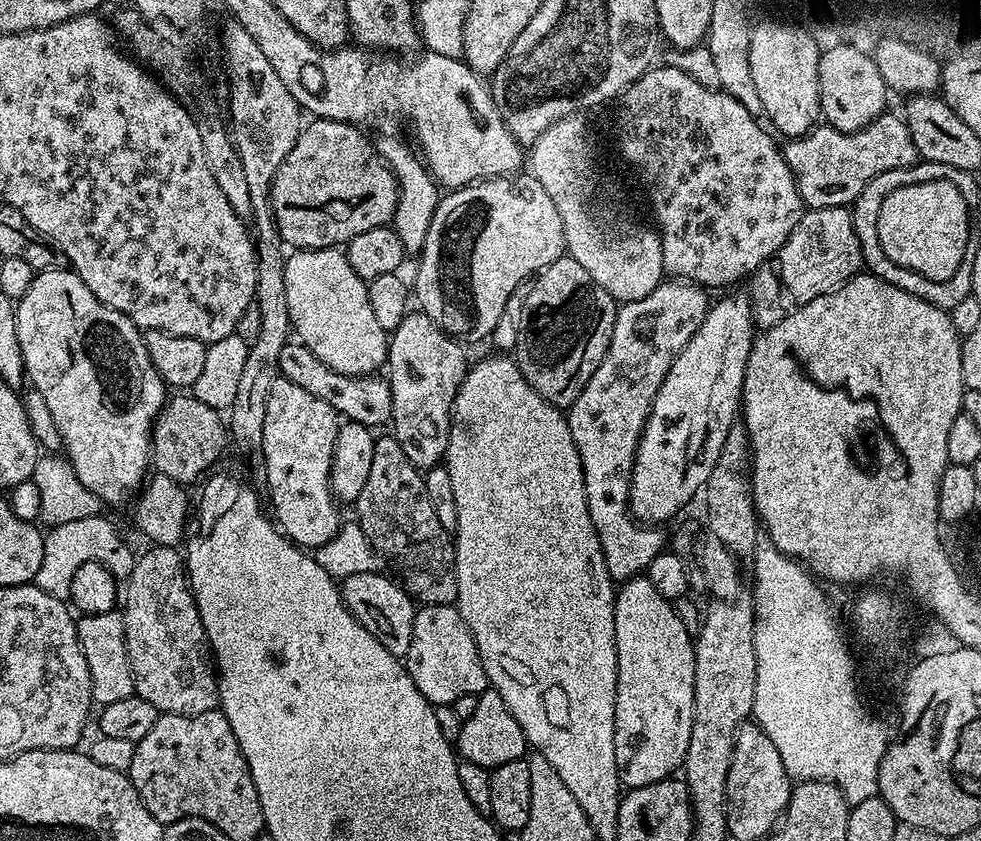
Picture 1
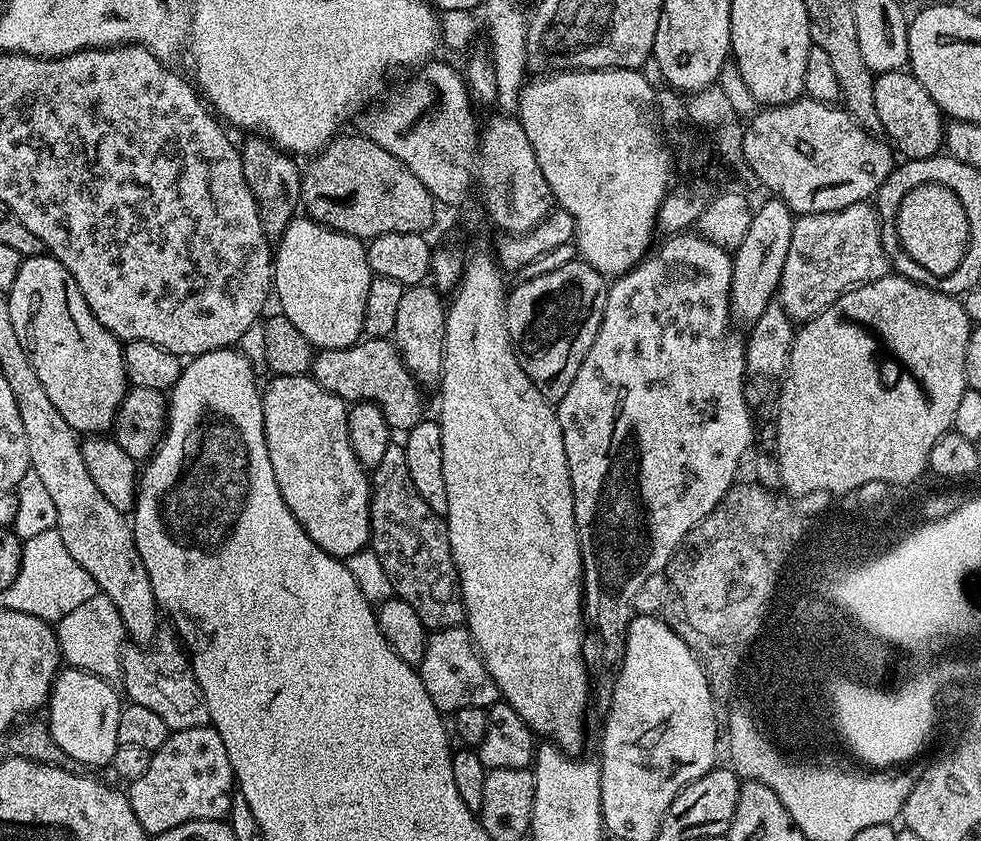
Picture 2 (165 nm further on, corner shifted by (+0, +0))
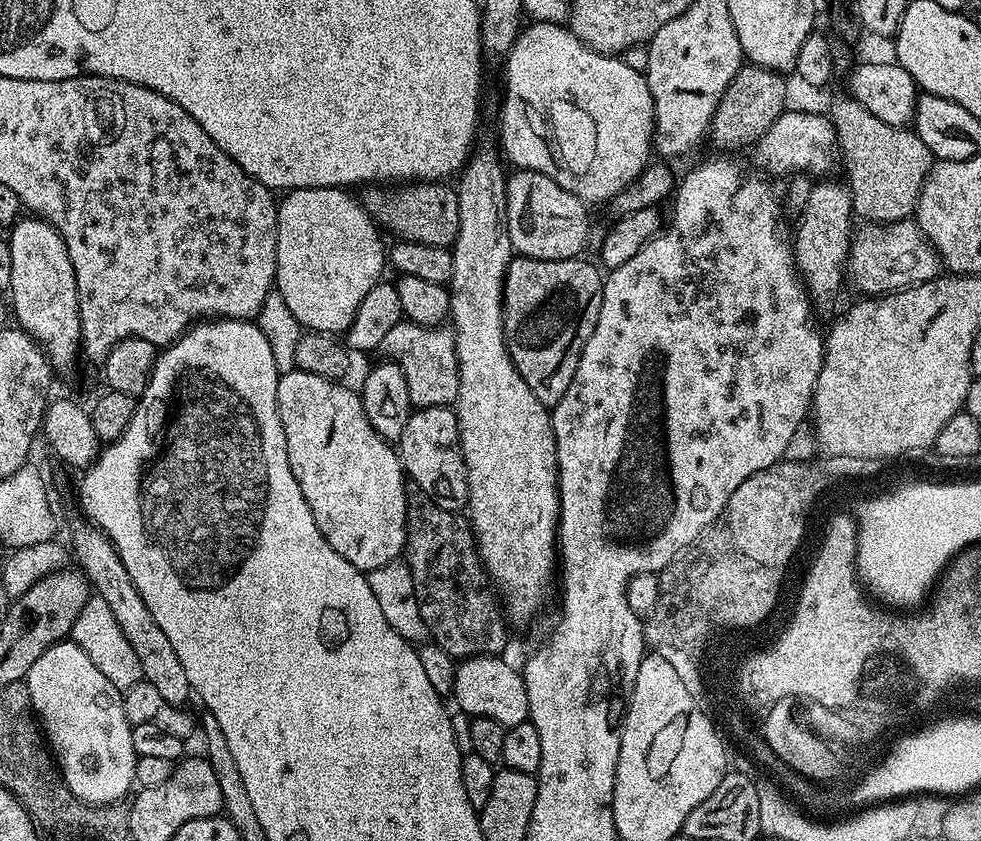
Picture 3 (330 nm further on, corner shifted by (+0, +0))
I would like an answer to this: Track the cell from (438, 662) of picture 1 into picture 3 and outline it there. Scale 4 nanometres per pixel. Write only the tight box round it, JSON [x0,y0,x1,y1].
[452,654,528,729]

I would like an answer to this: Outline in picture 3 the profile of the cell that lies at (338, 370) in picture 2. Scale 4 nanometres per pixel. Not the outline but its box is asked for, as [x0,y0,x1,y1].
[382,318,460,408]

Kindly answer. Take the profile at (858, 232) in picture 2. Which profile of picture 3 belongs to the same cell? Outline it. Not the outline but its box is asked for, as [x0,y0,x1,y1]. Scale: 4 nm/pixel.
[846,218,942,293]

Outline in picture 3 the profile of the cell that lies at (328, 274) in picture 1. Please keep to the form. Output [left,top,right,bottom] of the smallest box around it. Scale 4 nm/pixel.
[275,188,386,334]

